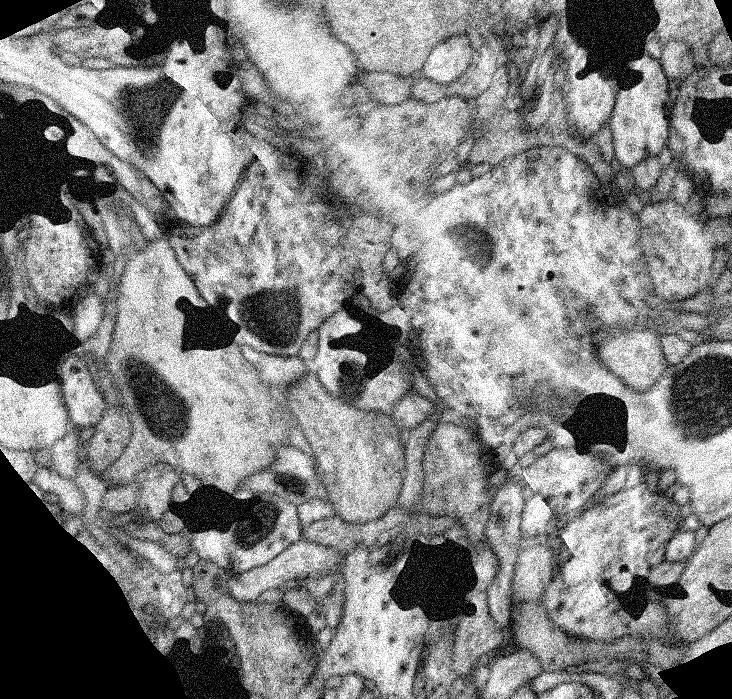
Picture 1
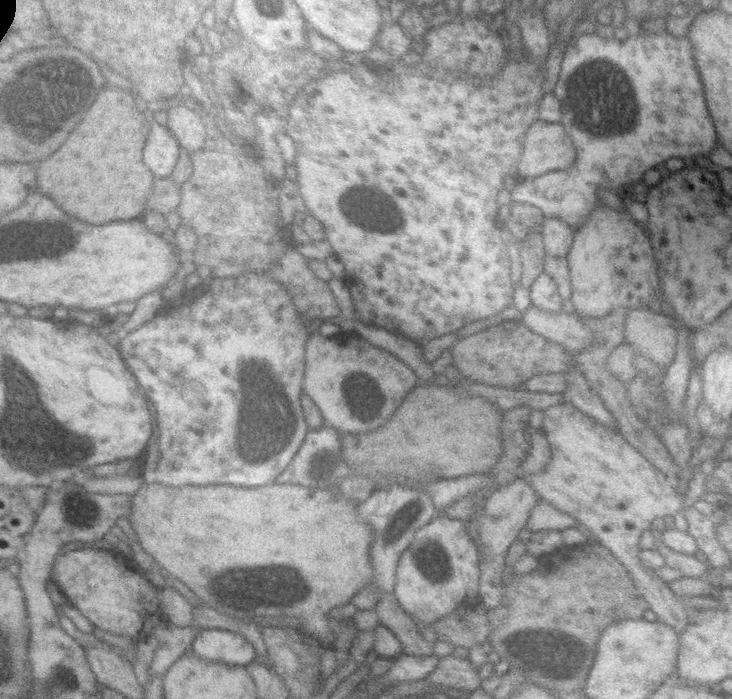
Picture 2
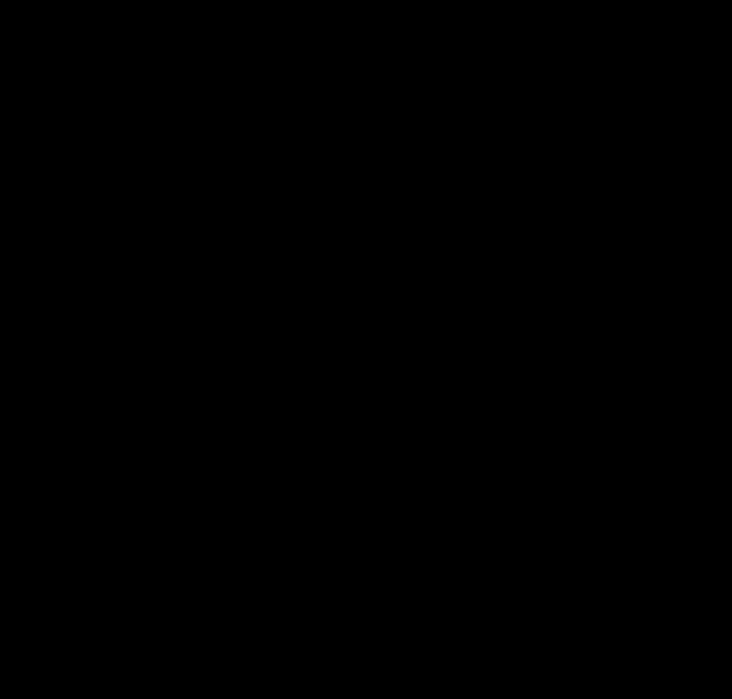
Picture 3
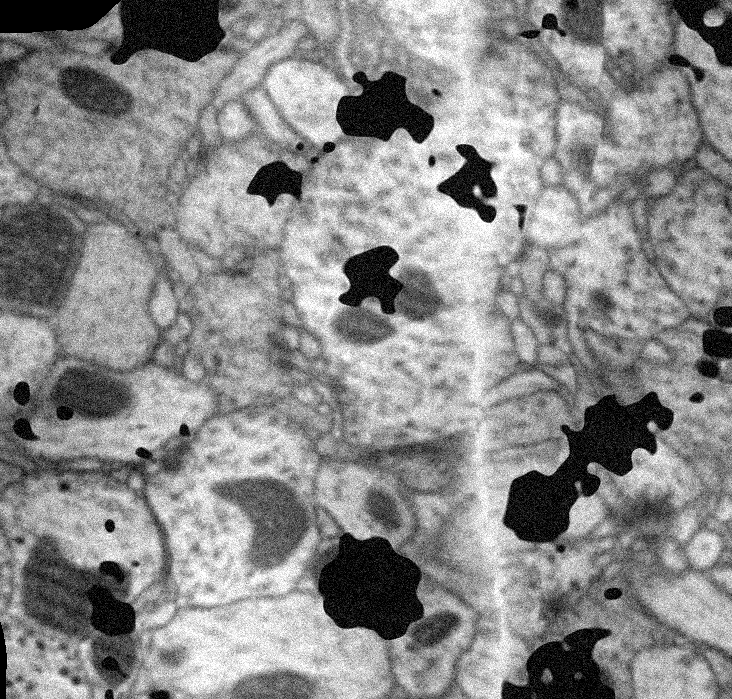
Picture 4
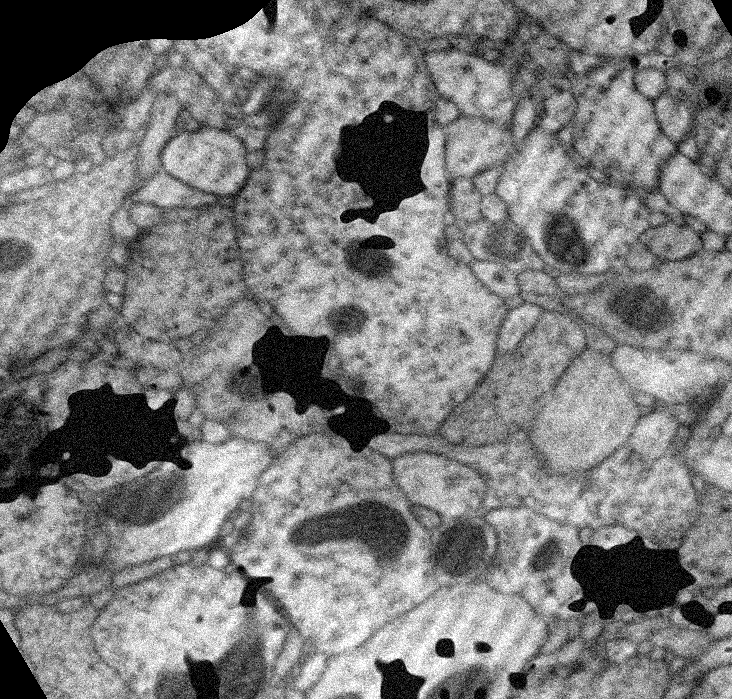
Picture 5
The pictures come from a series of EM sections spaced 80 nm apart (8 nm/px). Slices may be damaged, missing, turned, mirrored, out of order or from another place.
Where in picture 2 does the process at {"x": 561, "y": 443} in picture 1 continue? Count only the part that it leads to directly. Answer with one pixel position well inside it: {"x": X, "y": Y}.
{"x": 557, "y": 237}

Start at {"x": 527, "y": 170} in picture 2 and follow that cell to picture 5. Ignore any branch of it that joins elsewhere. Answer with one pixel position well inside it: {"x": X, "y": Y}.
{"x": 474, "y": 147}

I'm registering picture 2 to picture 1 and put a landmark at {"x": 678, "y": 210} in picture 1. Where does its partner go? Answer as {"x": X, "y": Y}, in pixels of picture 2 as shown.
{"x": 439, "y": 34}

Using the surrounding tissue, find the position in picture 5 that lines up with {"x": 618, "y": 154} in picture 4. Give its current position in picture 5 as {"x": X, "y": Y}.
{"x": 511, "y": 107}

